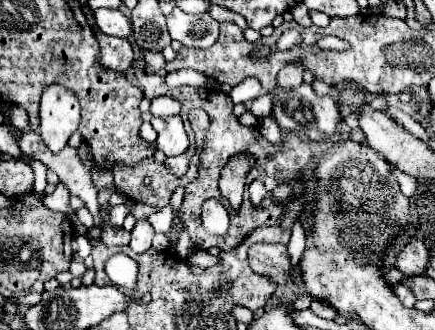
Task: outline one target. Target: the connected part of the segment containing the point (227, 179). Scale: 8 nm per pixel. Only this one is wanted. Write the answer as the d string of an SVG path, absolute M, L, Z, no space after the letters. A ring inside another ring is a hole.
M232 158L232 160L242 160L242 164L224 168L222 178L220 178L220 194L224 198L228 198L232 208L240 208L244 184L246 184L246 174L250 170L250 160L248 158Z

